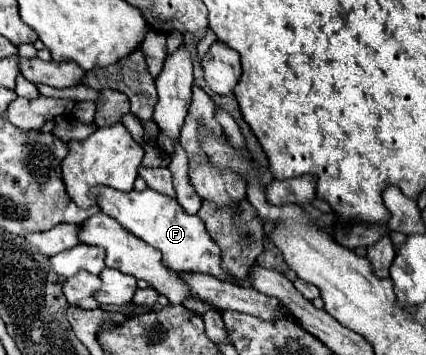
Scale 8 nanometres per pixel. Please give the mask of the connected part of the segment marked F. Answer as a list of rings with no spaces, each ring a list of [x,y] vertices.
[[[95,188],[97,202],[101,212],[115,218],[123,228],[127,228],[131,234],[141,238],[143,242],[151,244],[153,248],[161,250],[163,264],[177,272],[199,272],[199,274],[211,274],[221,280],[229,280],[237,284],[237,278],[229,272],[223,272],[221,268],[221,250],[211,240],[209,232],[205,230],[205,224],[199,216],[189,216],[175,198],[163,196],[155,190],[143,190],[143,192],[119,192],[113,188]]]

